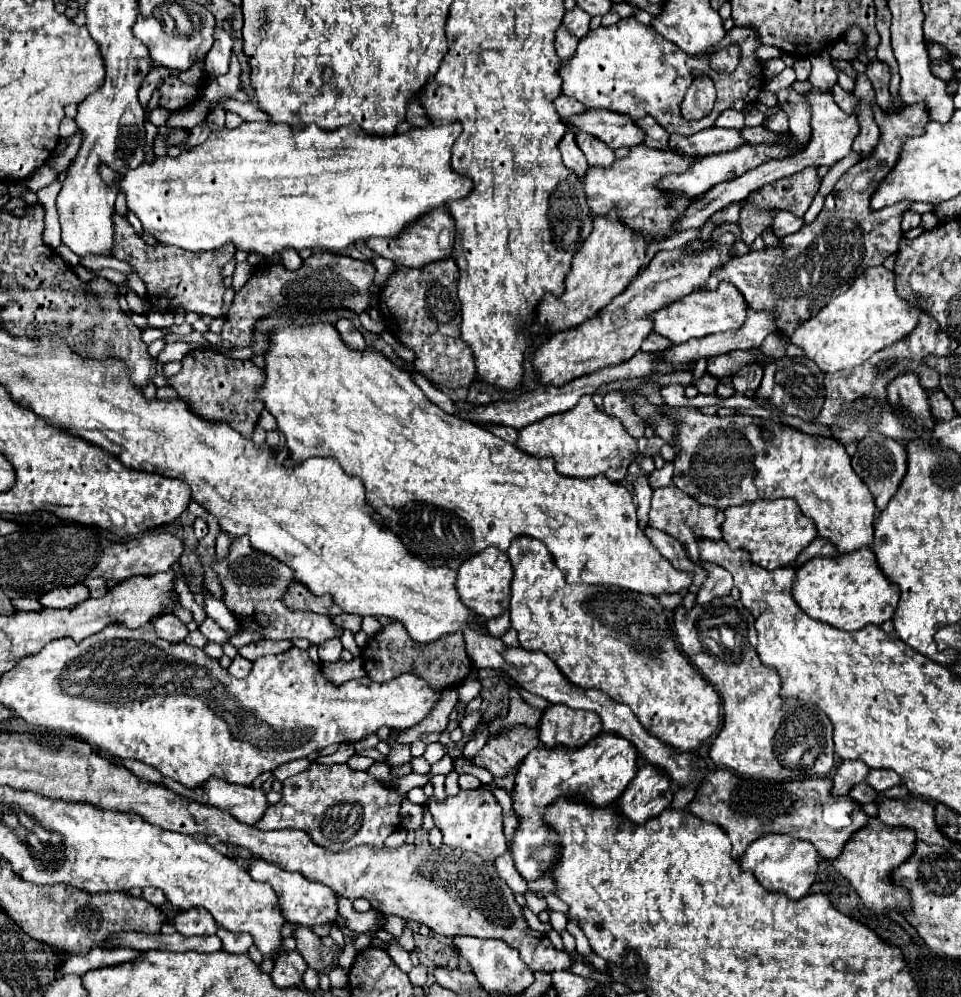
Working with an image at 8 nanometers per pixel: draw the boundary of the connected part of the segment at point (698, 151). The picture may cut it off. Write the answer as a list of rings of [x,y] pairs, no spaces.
[[[710,127],[690,137],[678,137],[674,133],[670,135],[670,141],[672,141],[670,147],[678,147],[682,153],[696,155],[696,157],[726,153],[746,143],[742,139],[742,129],[722,129],[722,127]]]

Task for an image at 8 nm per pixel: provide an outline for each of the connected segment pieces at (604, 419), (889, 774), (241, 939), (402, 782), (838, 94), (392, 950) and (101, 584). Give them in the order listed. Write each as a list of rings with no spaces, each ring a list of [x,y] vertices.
[[[586,395],[578,401],[578,405],[566,413],[558,413],[558,415],[548,415],[546,419],[540,419],[524,429],[518,431],[520,439],[518,439],[518,447],[534,457],[552,457],[556,461],[556,471],[560,471],[562,475],[568,477],[592,477],[592,475],[606,475],[610,481],[622,481],[628,475],[628,465],[632,461],[638,459],[638,439],[632,437],[630,433],[626,433],[624,425],[616,419],[606,415],[604,411],[600,411],[592,397]]]
[[[874,769],[874,771],[870,771],[866,783],[872,785],[874,789],[878,789],[880,793],[884,793],[886,789],[890,789],[894,785],[902,785],[902,779],[898,777],[898,773],[890,771],[890,769]]]
[[[218,929],[216,933],[222,939],[222,949],[230,951],[230,953],[248,953],[248,949],[252,947],[252,937],[246,933],[230,933],[226,929]]]
[[[410,773],[392,783],[392,787],[402,794],[407,794],[414,787],[423,787],[429,781],[427,775]]]
[[[836,85],[836,87],[832,89],[832,95],[834,95],[834,101],[836,101],[842,109],[846,109],[846,113],[854,113],[854,105],[856,105],[854,95],[850,95],[848,91],[844,91],[840,85]]]
[[[398,942],[390,943],[386,950],[394,963],[396,963],[404,973],[408,974],[411,971],[413,964],[409,952],[404,950]]]
[[[90,577],[90,581],[86,581],[86,585],[90,587],[92,597],[104,597],[104,593],[108,591],[106,579],[102,579],[102,577]]]

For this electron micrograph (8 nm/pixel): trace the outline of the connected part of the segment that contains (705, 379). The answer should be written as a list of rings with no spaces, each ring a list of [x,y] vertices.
[[[705,373],[704,376],[695,383],[695,386],[697,387],[699,393],[714,394],[717,389],[718,383],[718,379],[712,377],[708,373]]]

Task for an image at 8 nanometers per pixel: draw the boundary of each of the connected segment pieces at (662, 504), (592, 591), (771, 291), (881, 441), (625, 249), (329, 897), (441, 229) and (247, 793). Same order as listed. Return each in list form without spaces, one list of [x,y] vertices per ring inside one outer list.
[[[666,485],[666,487],[654,489],[652,509],[650,509],[650,527],[662,529],[662,531],[670,533],[674,539],[678,539],[680,543],[684,543],[686,549],[688,549],[688,555],[690,555],[690,559],[694,563],[700,563],[696,537],[722,539],[722,527],[720,527],[722,521],[724,521],[724,513],[720,509],[698,505],[698,501],[694,501],[692,497],[688,497],[686,493],[682,493],[674,485]]]
[[[528,535],[514,537],[508,547],[508,557],[514,567],[510,617],[524,649],[544,651],[574,685],[600,689],[614,701],[628,705],[650,735],[672,745],[676,751],[692,753],[716,731],[722,699],[678,651],[664,607],[656,597],[642,597],[640,593],[610,585],[568,585],[546,545]]]
[[[924,103],[904,105],[890,115],[874,105],[874,117],[882,129],[874,153],[842,175],[826,197],[816,221],[804,225],[798,233],[782,237],[778,245],[734,257],[726,269],[714,273],[718,281],[736,285],[754,311],[774,313],[776,309],[776,327],[786,335],[792,335],[800,323],[810,319],[812,305],[828,305],[832,297],[844,293],[868,267],[882,265],[888,255],[898,251],[898,243],[902,241],[900,219],[912,201],[900,201],[898,205],[874,211],[870,197],[876,191],[874,187],[896,167],[902,143],[918,137],[930,123],[930,113]]]
[[[870,433],[870,437],[864,437],[858,443],[858,451],[852,457],[852,467],[858,473],[858,477],[868,485],[878,511],[884,511],[888,501],[898,491],[898,487],[900,487],[900,483],[902,483],[902,479],[906,475],[908,453],[906,453],[906,447],[902,443],[890,441],[886,437],[878,437],[878,433]]]
[[[610,209],[606,215],[596,215],[590,237],[574,255],[574,265],[566,281],[566,293],[562,297],[544,297],[544,301],[538,305],[538,323],[534,325],[532,333],[566,331],[594,317],[594,313],[620,295],[638,275],[640,267],[644,265],[646,249],[648,241],[622,223],[618,209]]]
[[[252,857],[252,861],[248,863],[248,873],[254,881],[264,881],[264,883],[272,885],[272,889],[276,891],[276,895],[280,899],[280,909],[282,909],[282,915],[286,917],[286,921],[300,923],[300,925],[306,925],[306,927],[324,925],[324,923],[334,921],[334,917],[338,913],[336,893],[330,891],[326,885],[306,879],[298,871],[286,871],[276,863],[264,861],[262,857]]]
[[[438,209],[438,211],[428,213],[426,217],[422,217],[422,221],[418,221],[418,225],[412,225],[412,229],[406,229],[406,233],[402,237],[398,237],[398,241],[374,237],[374,239],[368,241],[368,247],[372,251],[376,251],[380,257],[386,257],[386,259],[394,261],[396,265],[422,269],[422,267],[426,267],[430,263],[444,261],[444,259],[452,257],[454,241],[456,241],[454,217],[448,213],[448,209]]]
[[[210,777],[208,781],[204,781],[202,791],[208,795],[210,805],[232,813],[232,817],[246,825],[258,821],[258,817],[262,817],[268,807],[262,789],[230,785],[226,781],[220,781],[218,777]]]

